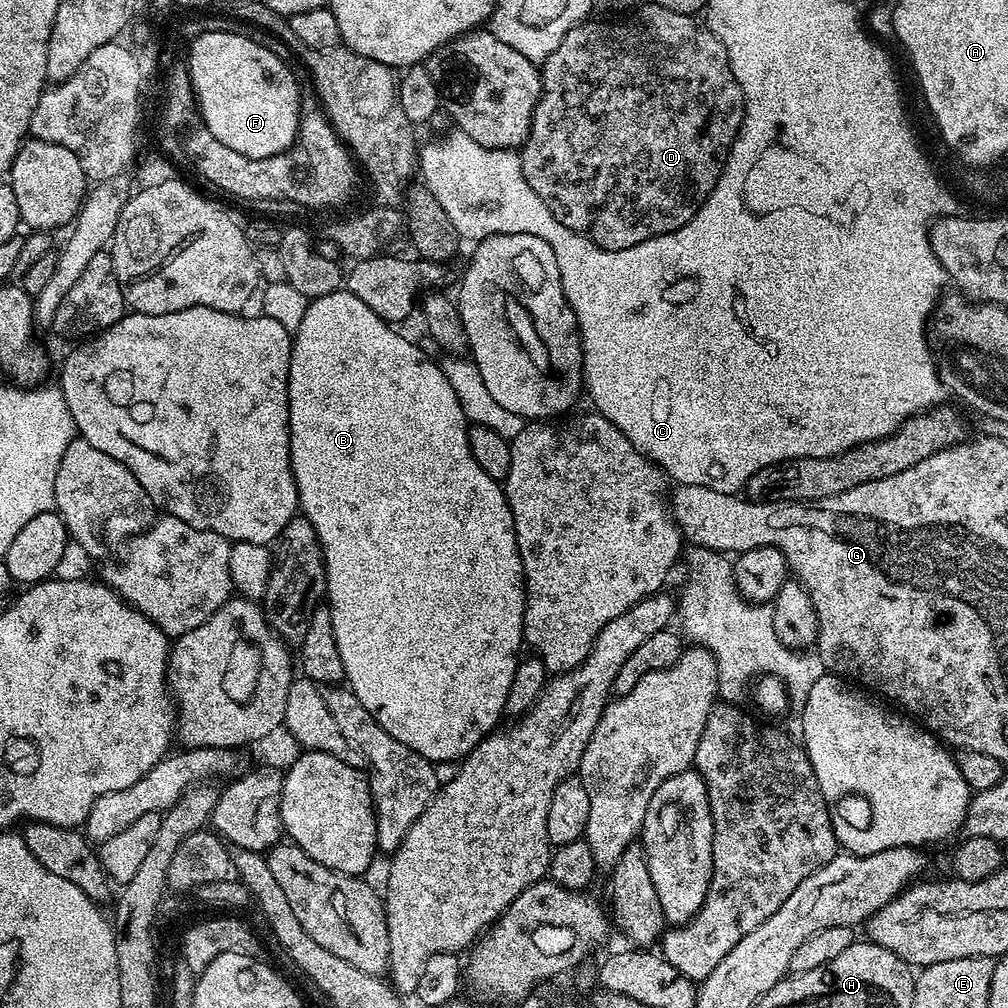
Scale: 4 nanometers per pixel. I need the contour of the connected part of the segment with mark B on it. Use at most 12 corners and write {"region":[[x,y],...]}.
{"region":[[337,290],[290,462],[347,687],[463,761],[524,567],[439,363]]}

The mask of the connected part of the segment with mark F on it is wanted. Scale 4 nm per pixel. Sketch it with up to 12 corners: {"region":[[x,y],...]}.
{"region":[[234,33],[186,57],[203,127],[246,158],[300,134],[301,81]]}

